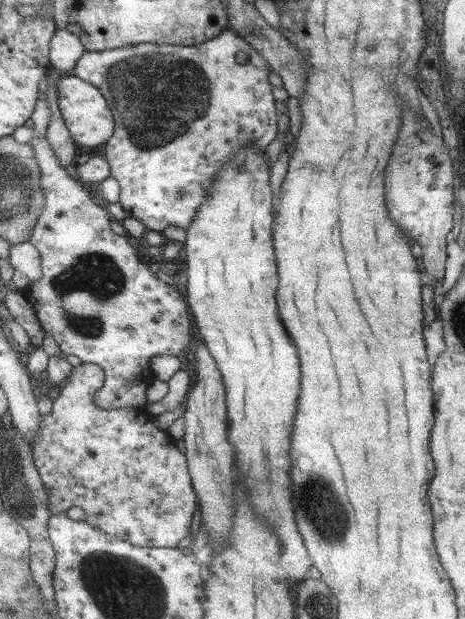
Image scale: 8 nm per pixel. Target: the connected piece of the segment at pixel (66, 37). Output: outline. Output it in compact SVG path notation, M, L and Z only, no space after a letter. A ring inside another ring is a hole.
M67 29L58 32L51 42L52 64L66 75L77 68L87 52L82 36Z

